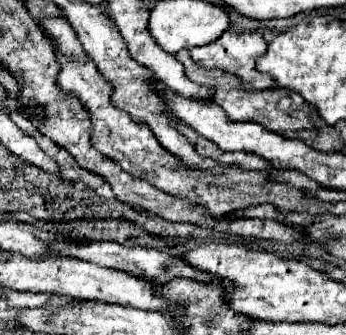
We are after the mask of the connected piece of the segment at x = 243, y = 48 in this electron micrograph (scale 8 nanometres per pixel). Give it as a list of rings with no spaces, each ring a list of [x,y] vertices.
[[[228,29],[216,41],[212,41],[208,45],[202,45],[202,47],[190,49],[190,55],[192,55],[194,63],[200,65],[200,67],[204,67],[204,69],[220,69],[224,73],[236,75],[242,81],[242,87],[246,91],[262,91],[262,89],[274,87],[274,81],[270,79],[270,75],[262,75],[262,73],[256,71],[256,59],[262,57],[262,55],[266,55],[266,47],[268,47],[268,43],[264,41],[264,37],[262,37],[260,31],[242,31],[242,33],[236,33],[236,31]]]

